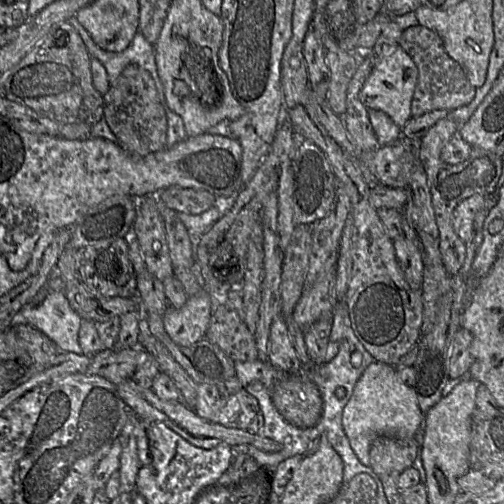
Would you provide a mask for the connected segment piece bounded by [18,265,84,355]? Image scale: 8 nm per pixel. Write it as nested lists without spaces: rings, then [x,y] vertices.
[[[56,265],[47,287],[49,293],[38,305],[26,305],[18,321],[27,322],[42,331],[64,352],[84,355],[79,344],[82,318],[71,307],[63,290],[63,281]]]

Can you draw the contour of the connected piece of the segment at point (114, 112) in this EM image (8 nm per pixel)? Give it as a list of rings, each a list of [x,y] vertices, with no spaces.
[[[132,64],[104,94],[103,117],[117,138],[118,145],[131,155],[144,157],[166,146],[167,117],[156,84],[144,68]]]

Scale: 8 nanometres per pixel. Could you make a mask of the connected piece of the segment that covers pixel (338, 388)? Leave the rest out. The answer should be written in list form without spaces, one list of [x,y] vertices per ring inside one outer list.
[[[343,301],[333,307],[330,341],[339,344],[339,351],[329,362],[304,365],[298,371],[288,372],[260,360],[234,361],[235,376],[240,380],[243,388],[258,400],[259,411],[264,416],[263,426],[254,435],[271,439],[280,445],[280,450],[277,452],[264,452],[249,444],[233,447],[234,452],[248,454],[257,459],[260,464],[274,469],[279,463],[295,455],[308,455],[310,443],[321,435],[326,435],[327,442],[343,460],[344,483],[358,474],[373,473],[373,470],[363,465],[354,453],[342,426],[343,410],[365,369],[352,365],[352,354],[367,352],[349,326],[347,311]]]

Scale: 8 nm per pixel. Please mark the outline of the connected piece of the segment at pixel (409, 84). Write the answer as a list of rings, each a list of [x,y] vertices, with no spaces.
[[[397,46],[386,57],[373,58],[371,72],[364,81],[358,98],[368,110],[383,111],[397,126],[402,128],[412,117],[411,103],[417,78],[418,69],[416,64],[403,48]]]

